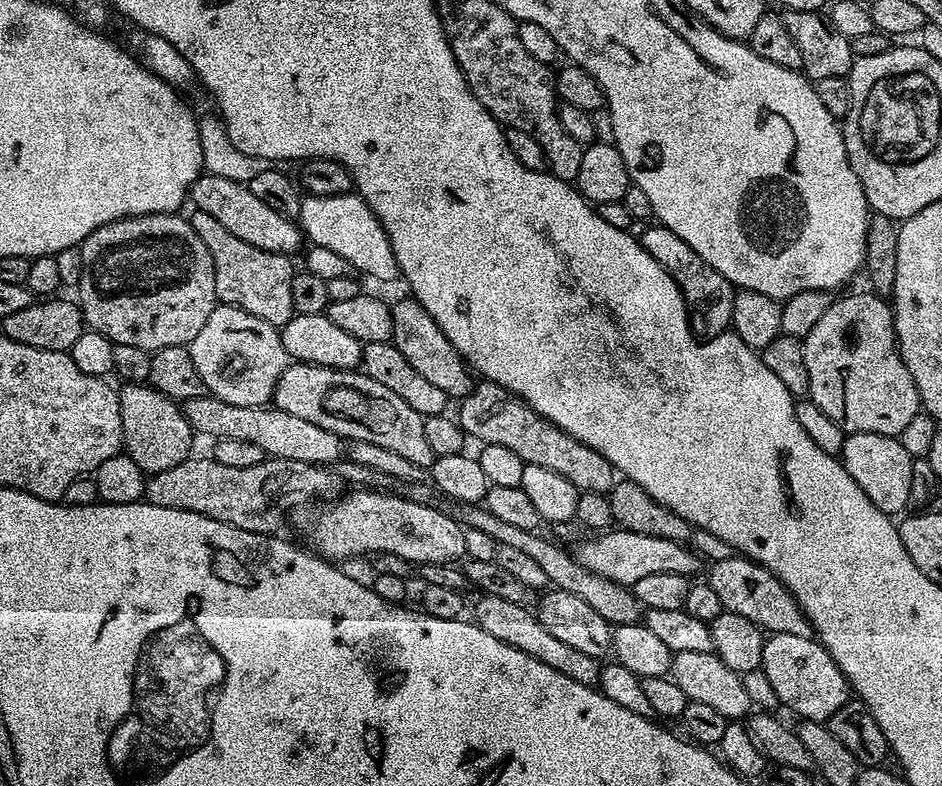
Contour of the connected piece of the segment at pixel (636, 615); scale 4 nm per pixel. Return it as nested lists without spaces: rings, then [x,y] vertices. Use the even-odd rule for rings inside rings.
[[[350,458],[337,461],[334,470],[338,474],[340,481],[345,482],[347,485],[348,483],[356,484],[352,486],[361,486],[366,490],[392,491],[395,495],[402,496],[410,502],[438,505],[440,511],[445,512],[450,518],[454,518],[464,528],[483,530],[485,534],[490,534],[490,538],[494,538],[494,542],[499,547],[509,548],[510,550],[522,550],[522,554],[529,555],[530,558],[534,558],[534,562],[538,562],[538,566],[542,566],[542,570],[546,573],[548,584],[553,589],[569,592],[577,598],[583,598],[596,613],[602,614],[602,618],[606,618],[606,622],[610,625],[641,623],[642,606],[629,585],[610,582],[610,578],[602,578],[602,574],[594,574],[590,570],[586,570],[586,566],[578,563],[575,555],[569,549],[567,552],[566,549],[559,548],[556,544],[551,544],[546,537],[540,536],[541,534],[537,531],[518,530],[518,526],[513,526],[506,522],[501,522],[499,518],[494,518],[494,514],[490,514],[483,506],[457,504],[447,498],[442,499],[440,493],[436,491],[431,483],[404,482],[398,478],[390,478],[390,474],[374,470],[374,466],[364,466],[361,463],[356,463]]]

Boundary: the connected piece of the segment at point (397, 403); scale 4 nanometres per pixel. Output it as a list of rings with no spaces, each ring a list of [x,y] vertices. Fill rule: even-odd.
[[[289,363],[282,378],[278,378],[274,404],[286,410],[286,414],[295,414],[306,422],[314,422],[314,426],[322,426],[322,430],[330,430],[345,441],[374,442],[374,446],[383,446],[385,450],[394,450],[394,454],[402,454],[402,458],[414,462],[414,466],[431,469],[434,457],[426,442],[424,417],[402,402],[398,394],[374,382],[374,378],[362,370]]]

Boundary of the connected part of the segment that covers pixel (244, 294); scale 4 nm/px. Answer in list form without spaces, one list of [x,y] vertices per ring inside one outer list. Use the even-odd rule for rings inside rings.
[[[199,210],[193,211],[190,223],[194,234],[202,238],[206,250],[210,250],[210,258],[214,258],[214,286],[216,299],[221,304],[229,304],[235,308],[246,310],[246,314],[254,314],[254,318],[262,318],[262,322],[282,326],[294,315],[294,302],[290,299],[290,282],[294,265],[282,252],[258,250],[258,246],[250,246],[250,242],[242,242],[242,238],[234,238],[222,222],[210,218],[210,214]]]

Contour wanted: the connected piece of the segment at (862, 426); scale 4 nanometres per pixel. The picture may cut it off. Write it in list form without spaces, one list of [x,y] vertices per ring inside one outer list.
[[[871,290],[856,292],[853,296],[833,299],[832,305],[814,322],[814,330],[803,337],[806,374],[810,374],[808,396],[816,403],[818,410],[825,412],[843,432],[869,432],[899,437],[906,425],[922,410],[918,386],[902,362],[896,346],[896,321],[891,303],[885,297]]]

